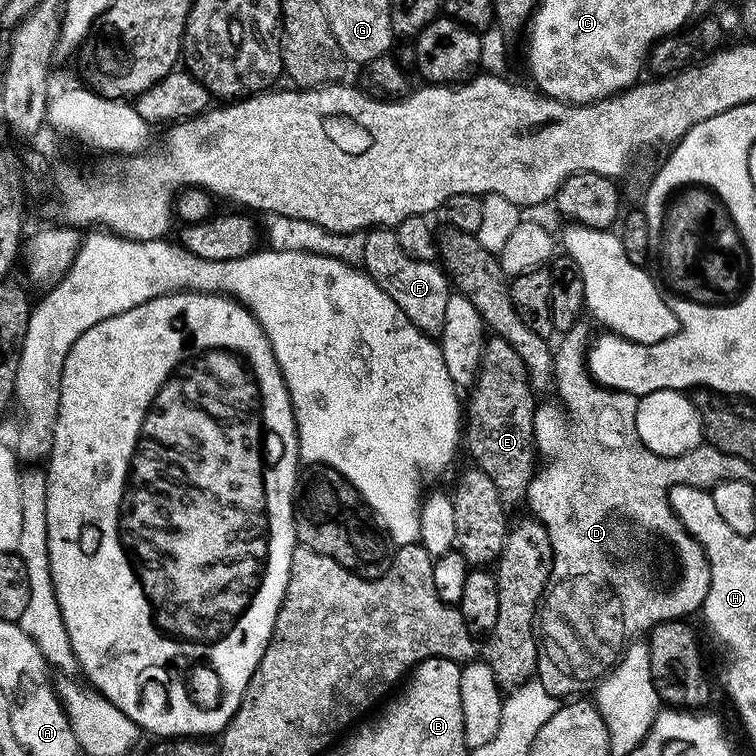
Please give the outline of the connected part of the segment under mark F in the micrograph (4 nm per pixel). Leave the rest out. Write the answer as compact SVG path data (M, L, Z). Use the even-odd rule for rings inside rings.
M374 228L364 232L366 250L362 261L363 271L378 285L410 318L418 330L429 334L438 334L442 322L446 322L446 302L450 295L450 281L441 265L431 260L410 258L402 246L398 246L395 231L390 228Z

